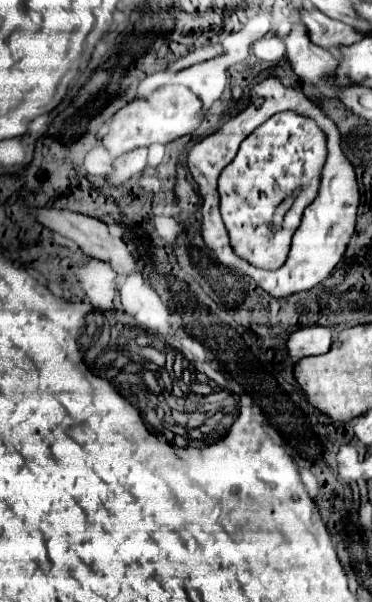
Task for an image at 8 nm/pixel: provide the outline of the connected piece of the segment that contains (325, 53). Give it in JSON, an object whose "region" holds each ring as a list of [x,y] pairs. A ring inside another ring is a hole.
{"region":[[[303,23],[293,25],[287,35],[279,33],[277,37],[287,47],[287,59],[291,63],[293,73],[299,75],[303,81],[309,81],[315,85],[321,73],[327,73],[329,69],[333,69],[333,65],[337,65],[337,59],[329,49],[309,41],[307,29]]]}

